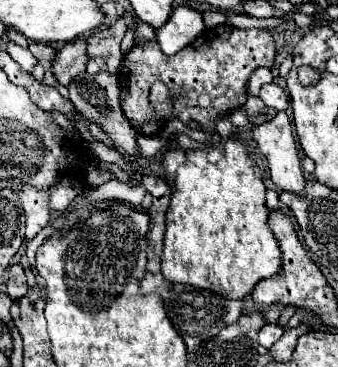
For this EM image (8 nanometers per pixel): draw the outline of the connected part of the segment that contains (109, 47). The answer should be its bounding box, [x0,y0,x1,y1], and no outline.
[87,17,125,73]

